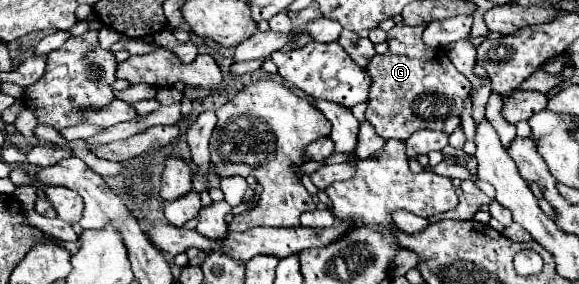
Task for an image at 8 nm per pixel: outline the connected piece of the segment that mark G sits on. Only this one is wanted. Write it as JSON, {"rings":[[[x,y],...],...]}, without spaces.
{"rings":[[[395,24],[387,32],[389,52],[383,56],[375,56],[367,68],[373,84],[369,88],[365,118],[385,140],[407,140],[415,130],[421,128],[443,130],[451,134],[461,124],[459,114],[463,108],[463,100],[471,90],[471,82],[453,66],[443,48],[431,48],[423,42],[421,34],[425,28],[427,24]]]}

